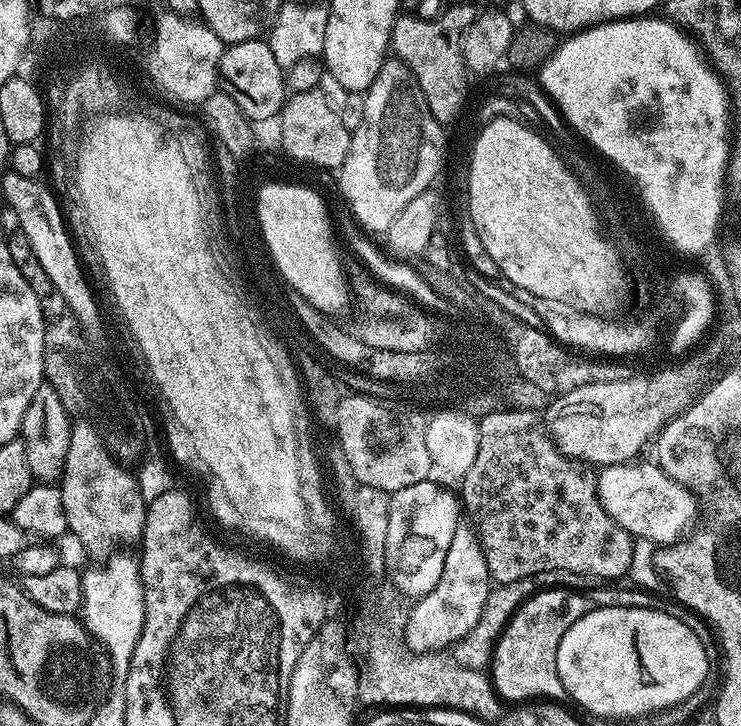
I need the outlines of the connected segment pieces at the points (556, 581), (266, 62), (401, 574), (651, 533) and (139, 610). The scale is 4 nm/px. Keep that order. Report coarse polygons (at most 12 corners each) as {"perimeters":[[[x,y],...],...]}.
{"perimeters":[[[546,570],[489,587],[454,645],[462,666],[487,669],[512,616],[546,588],[587,589],[587,572]],[[264,38],[227,45],[218,84],[253,122],[279,117],[285,69]],[[432,478],[390,497],[384,551],[404,596],[430,594],[461,523]],[[659,464],[603,465],[610,518],[636,540],[678,544],[697,493]],[[116,550],[83,569],[79,619],[128,673],[142,634],[144,582]]]}

